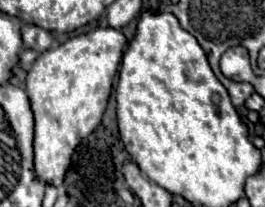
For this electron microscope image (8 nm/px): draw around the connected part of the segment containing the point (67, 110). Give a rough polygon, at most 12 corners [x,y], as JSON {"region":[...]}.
{"region":[[96,27],[28,71],[34,165],[60,185],[102,121],[126,37]]}

